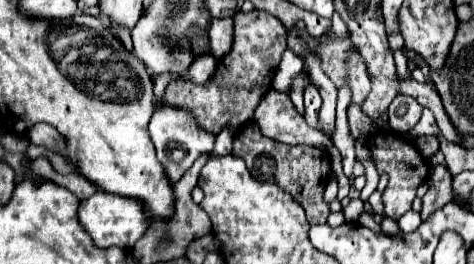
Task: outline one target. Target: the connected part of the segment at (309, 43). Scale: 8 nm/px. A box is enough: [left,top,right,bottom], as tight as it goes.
[288,28,372,106]

